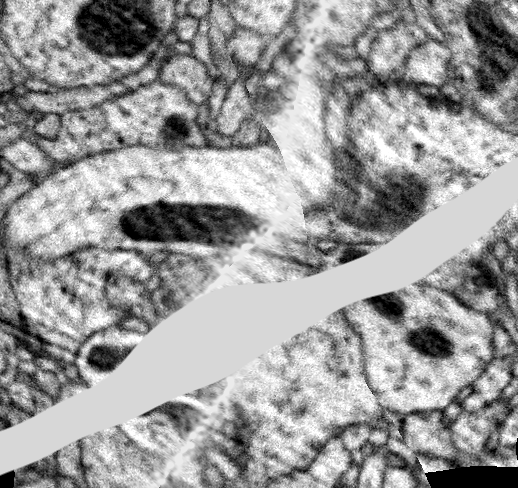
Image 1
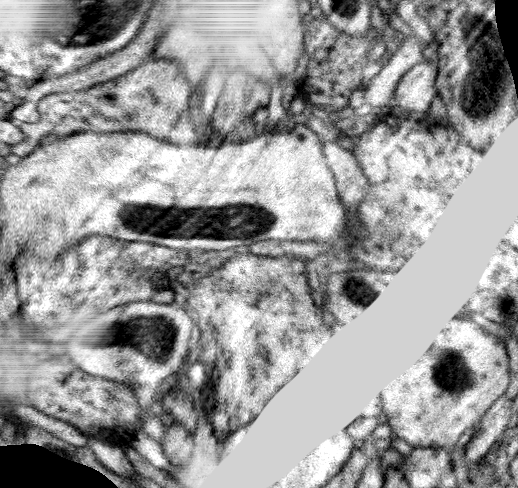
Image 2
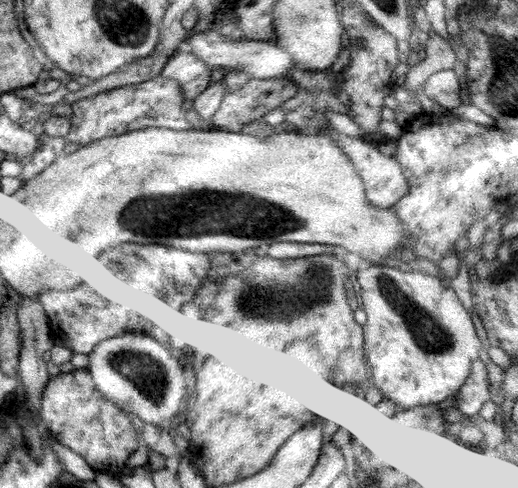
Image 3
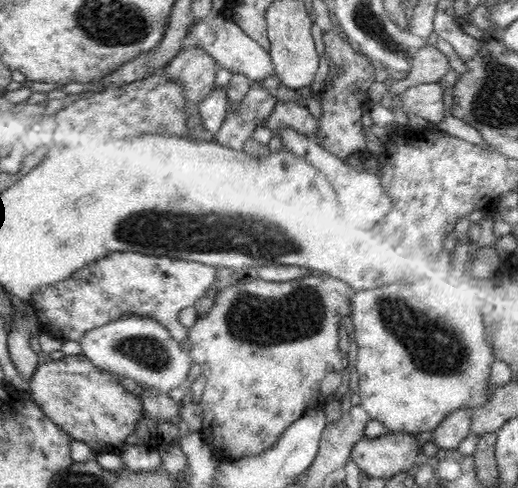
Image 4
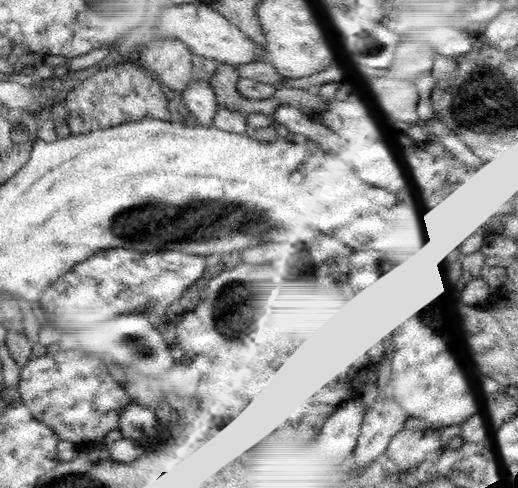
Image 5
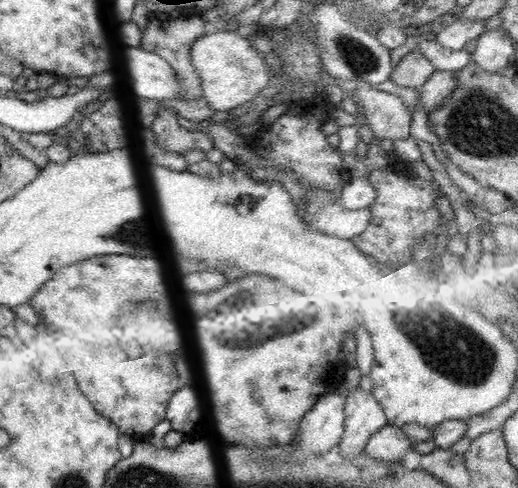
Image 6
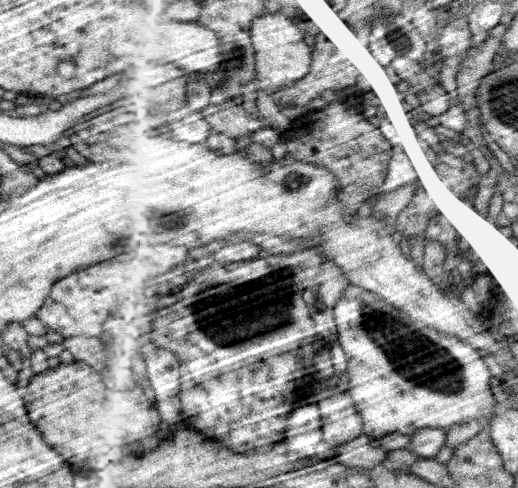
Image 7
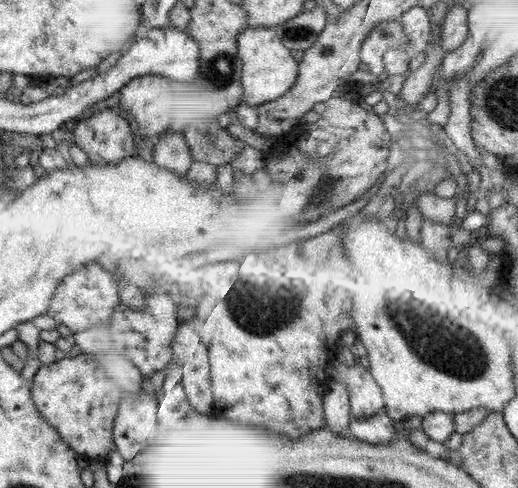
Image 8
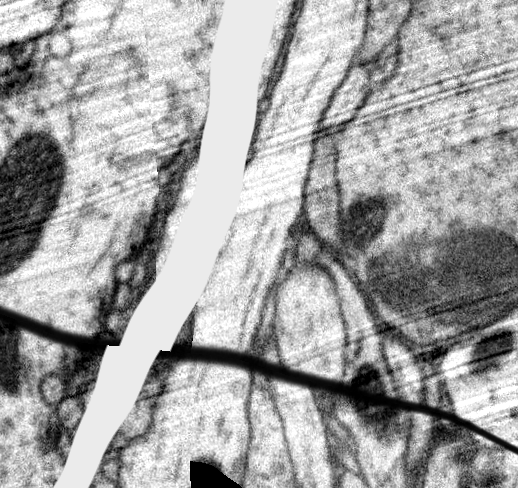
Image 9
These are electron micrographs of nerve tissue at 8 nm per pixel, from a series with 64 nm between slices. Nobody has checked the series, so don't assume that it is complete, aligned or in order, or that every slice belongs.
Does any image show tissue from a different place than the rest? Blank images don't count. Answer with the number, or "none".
9

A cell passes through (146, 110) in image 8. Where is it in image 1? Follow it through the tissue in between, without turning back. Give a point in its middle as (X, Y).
(182, 71)

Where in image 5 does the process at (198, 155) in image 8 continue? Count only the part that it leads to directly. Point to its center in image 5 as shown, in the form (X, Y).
(224, 86)

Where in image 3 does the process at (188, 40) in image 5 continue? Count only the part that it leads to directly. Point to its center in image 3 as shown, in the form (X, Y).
(258, 58)

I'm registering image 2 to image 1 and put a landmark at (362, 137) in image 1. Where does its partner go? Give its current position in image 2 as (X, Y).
(359, 165)

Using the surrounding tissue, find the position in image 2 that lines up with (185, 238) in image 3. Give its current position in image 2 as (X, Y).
(171, 239)

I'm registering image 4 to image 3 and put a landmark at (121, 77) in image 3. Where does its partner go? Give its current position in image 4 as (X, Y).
(113, 79)

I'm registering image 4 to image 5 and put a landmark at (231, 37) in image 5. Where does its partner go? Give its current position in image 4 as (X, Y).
(245, 47)

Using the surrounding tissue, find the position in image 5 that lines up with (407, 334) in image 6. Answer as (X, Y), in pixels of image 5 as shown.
(433, 328)

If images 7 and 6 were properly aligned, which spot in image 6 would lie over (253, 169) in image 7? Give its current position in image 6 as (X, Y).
(202, 192)

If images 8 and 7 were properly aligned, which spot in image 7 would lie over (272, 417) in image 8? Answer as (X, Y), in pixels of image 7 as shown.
(237, 426)

